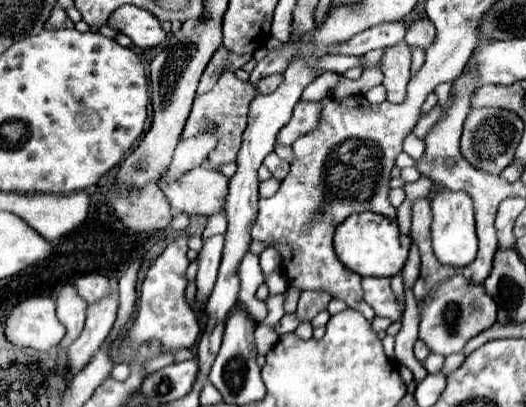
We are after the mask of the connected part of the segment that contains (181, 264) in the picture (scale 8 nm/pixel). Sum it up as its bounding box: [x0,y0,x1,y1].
[121,234,199,362]

